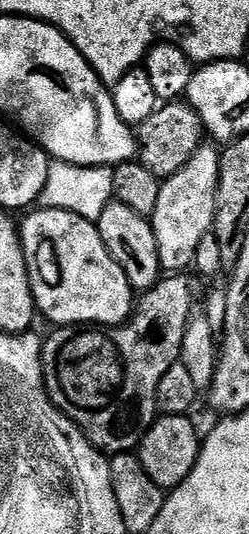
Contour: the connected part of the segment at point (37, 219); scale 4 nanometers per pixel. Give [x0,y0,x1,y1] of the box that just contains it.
[18,209,134,325]

